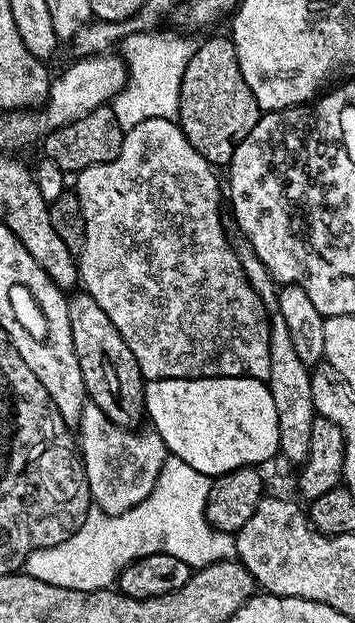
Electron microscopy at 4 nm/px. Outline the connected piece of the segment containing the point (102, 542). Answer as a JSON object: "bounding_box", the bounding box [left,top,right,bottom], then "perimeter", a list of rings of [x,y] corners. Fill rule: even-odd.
{"bounding_box":[24,455,237,592],"perimeter":[[[173,455],[169,456],[152,492],[136,507],[112,514],[92,505],[86,512],[84,523],[68,539],[51,548],[34,549],[30,552],[26,557],[24,571],[32,578],[58,588],[92,592],[111,588],[117,582],[117,577],[123,567],[150,554],[172,555],[173,558],[184,561],[192,569],[202,568],[213,562],[231,560],[237,556],[235,536],[213,529],[206,519],[205,508],[210,483],[211,478],[196,471],[196,467],[188,467],[188,463],[184,463],[184,459]]]}

